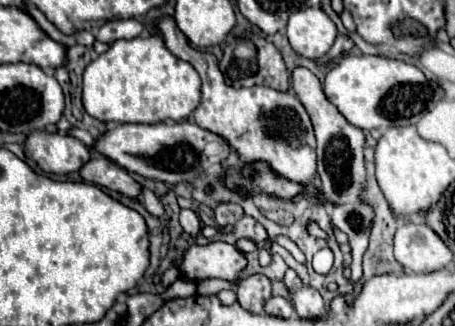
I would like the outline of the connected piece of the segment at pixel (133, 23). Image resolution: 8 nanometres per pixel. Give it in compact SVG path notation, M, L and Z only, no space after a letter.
M130 18L130 20L110 20L98 30L96 40L112 44L114 40L120 40L120 38L126 38L126 40L136 38L140 32L142 32L142 24L134 18Z

